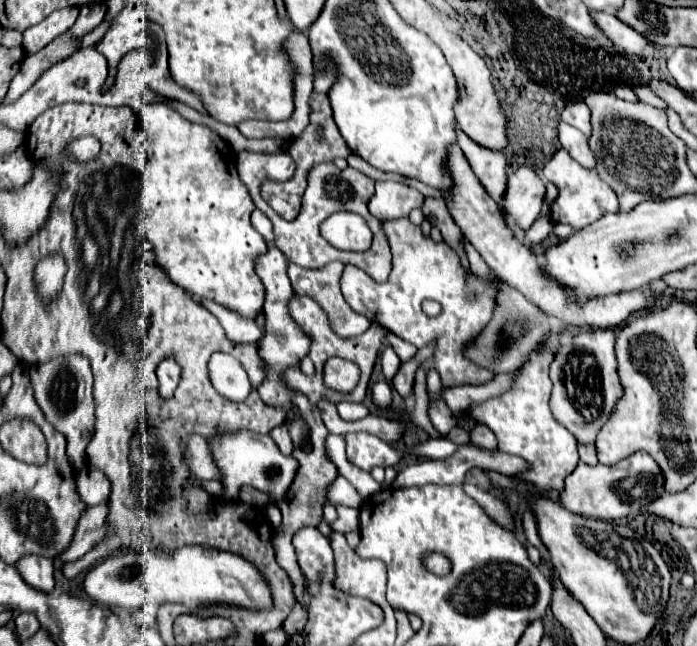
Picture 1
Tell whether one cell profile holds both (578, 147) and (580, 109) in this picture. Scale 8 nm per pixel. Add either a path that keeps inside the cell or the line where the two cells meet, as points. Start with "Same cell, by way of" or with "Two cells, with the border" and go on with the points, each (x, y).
Two cells, with the border (560, 121), (576, 127), (588, 138)

